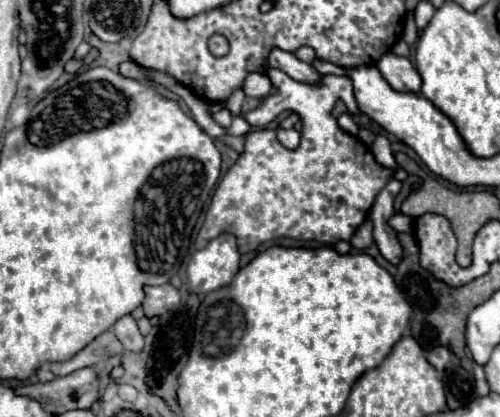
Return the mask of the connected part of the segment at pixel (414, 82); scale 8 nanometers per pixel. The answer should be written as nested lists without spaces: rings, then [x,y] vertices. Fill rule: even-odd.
[[[386,53],[378,61],[378,71],[382,77],[390,83],[392,89],[398,89],[400,93],[410,91],[410,93],[420,93],[420,75],[414,69],[414,65],[406,57],[398,57],[394,53]]]

